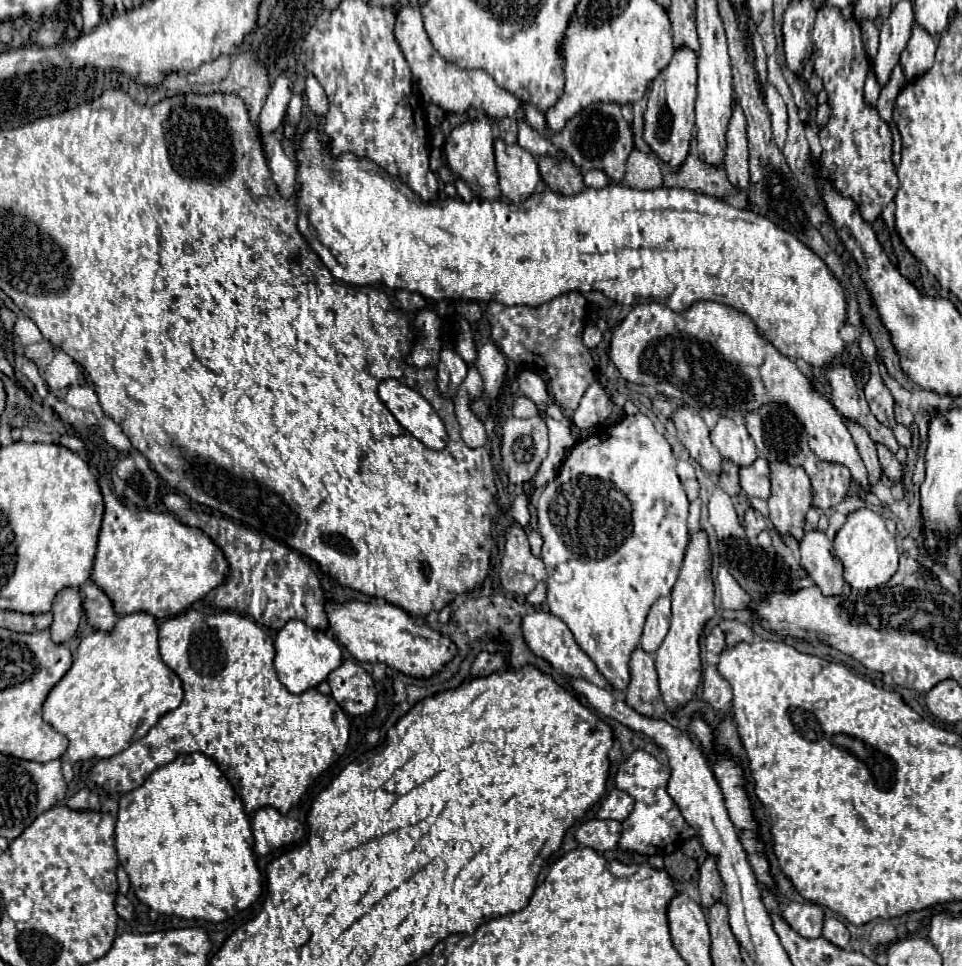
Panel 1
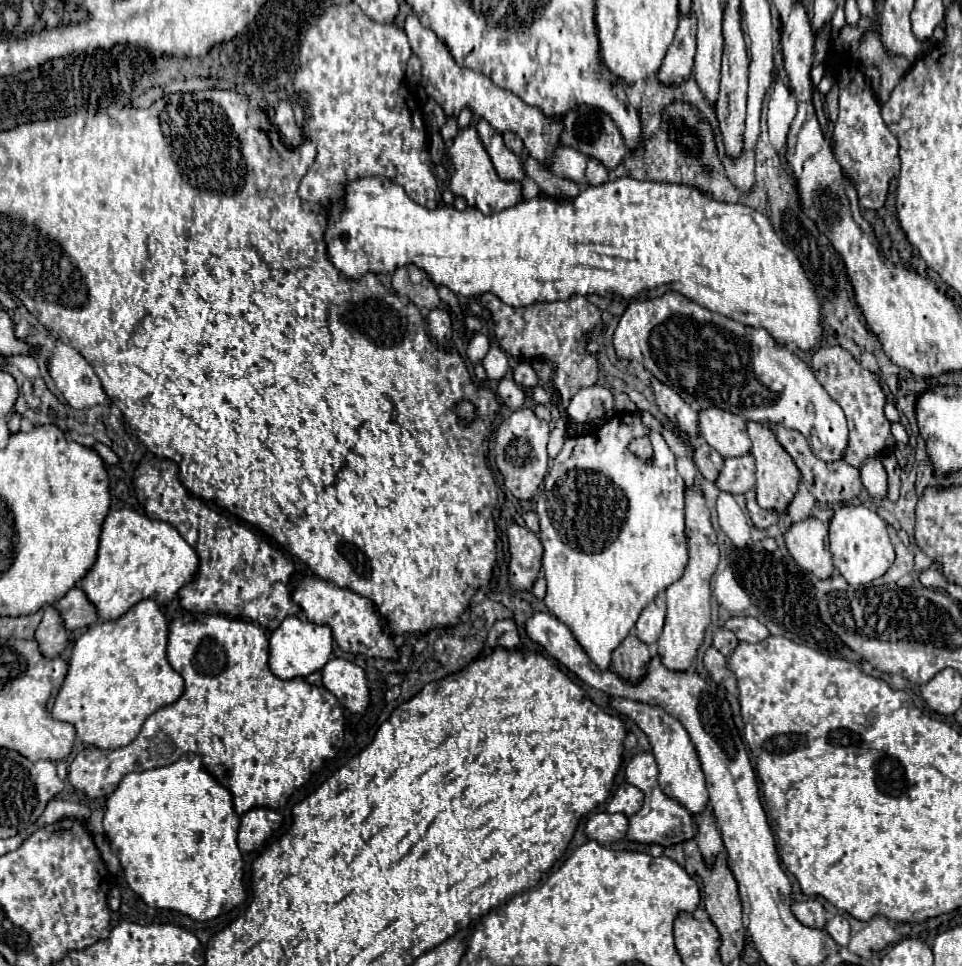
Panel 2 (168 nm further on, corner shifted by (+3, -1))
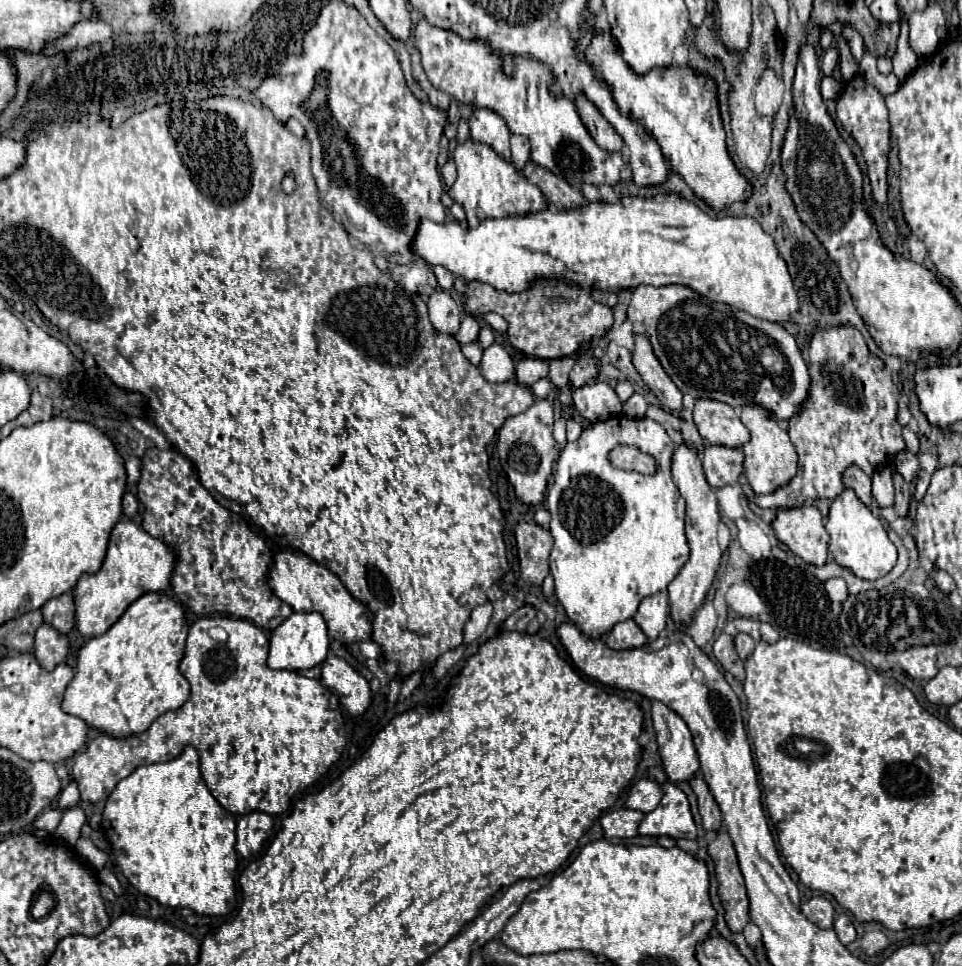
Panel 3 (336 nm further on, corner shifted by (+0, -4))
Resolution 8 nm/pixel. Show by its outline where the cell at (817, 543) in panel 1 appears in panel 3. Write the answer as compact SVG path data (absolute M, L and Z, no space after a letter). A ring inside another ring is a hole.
M801 505L793 509L777 509L771 527L775 537L803 561L825 565L829 535L817 507Z

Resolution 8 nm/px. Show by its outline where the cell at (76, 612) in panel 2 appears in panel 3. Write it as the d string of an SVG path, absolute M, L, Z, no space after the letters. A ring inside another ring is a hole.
M63 593L59 597L49 599L43 607L43 621L53 625L59 633L73 631L75 625L75 603L71 593Z

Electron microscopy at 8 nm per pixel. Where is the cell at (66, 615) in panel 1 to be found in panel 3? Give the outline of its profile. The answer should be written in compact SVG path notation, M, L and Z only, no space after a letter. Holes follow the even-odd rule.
M43 623L35 633L35 657L45 671L53 671L65 661L69 653L69 641L65 635L57 633L51 625Z

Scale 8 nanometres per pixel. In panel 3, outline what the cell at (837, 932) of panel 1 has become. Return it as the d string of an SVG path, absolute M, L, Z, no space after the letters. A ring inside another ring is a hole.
M839 915L839 917L835 919L833 929L835 929L835 933L837 933L837 937L839 937L839 941L841 941L843 945L855 941L855 937L857 937L855 927L853 927L853 923L851 923L851 919L849 919L847 915Z

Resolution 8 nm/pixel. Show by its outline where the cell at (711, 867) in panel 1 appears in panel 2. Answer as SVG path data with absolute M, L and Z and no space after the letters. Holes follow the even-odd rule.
M704 812L700 816L696 816L696 824L698 824L698 848L704 856L704 862L708 868L714 868L714 862L718 858L720 852L724 852L724 844L722 844L722 836L714 824L714 818L710 816L710 812Z

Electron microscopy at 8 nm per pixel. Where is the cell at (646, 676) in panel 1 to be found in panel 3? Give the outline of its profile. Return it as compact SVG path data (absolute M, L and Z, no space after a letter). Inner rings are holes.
M633 619L613 625L613 629L603 639L611 649L635 649L647 643L645 633L639 629L639 625Z

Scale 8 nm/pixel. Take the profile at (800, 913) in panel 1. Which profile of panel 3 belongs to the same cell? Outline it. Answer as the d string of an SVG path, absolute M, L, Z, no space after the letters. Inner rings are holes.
M813 897L809 901L805 901L801 905L803 915L813 921L815 925L819 925L821 929L831 929L833 927L833 905L829 899L825 897Z

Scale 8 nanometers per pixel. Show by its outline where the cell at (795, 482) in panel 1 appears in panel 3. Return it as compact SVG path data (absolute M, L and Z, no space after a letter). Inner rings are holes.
M745 405L741 409L741 421L751 433L749 443L743 445L745 453L745 479L753 487L757 495L765 495L775 491L777 487L787 485L795 473L797 473L797 451L793 449L793 443L789 441L789 435L785 429L779 427L775 419L771 419L771 413L767 409L761 409L761 405Z

